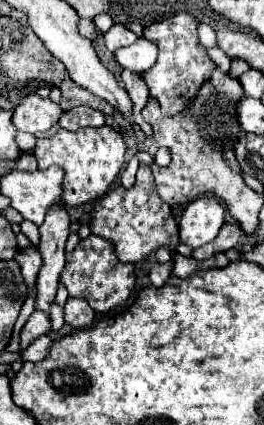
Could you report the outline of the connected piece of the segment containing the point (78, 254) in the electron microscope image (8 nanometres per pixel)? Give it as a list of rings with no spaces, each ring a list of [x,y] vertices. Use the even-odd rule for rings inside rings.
[[[91,234],[89,238],[81,240],[73,252],[67,254],[61,282],[69,290],[69,296],[83,296],[83,300],[87,300],[95,312],[109,312],[129,298],[135,286],[135,274],[133,264],[121,264],[117,260],[113,246],[107,240]]]

